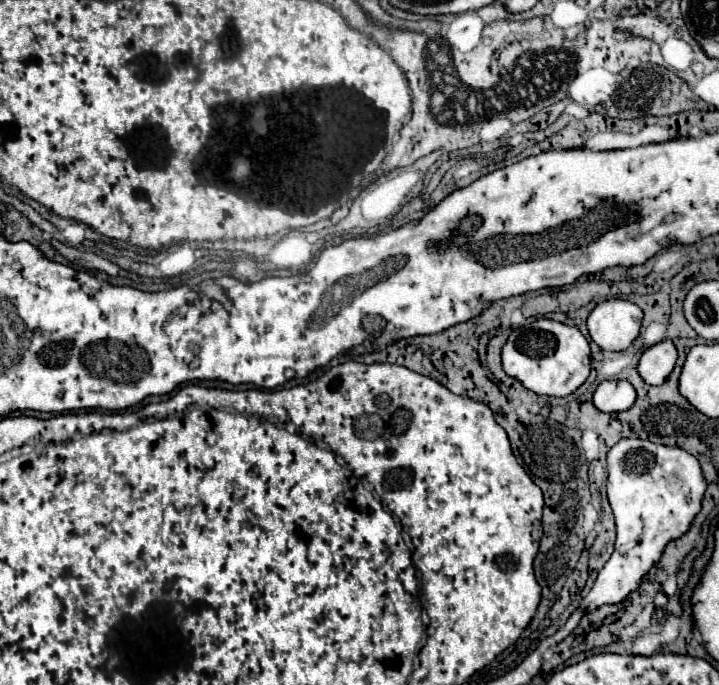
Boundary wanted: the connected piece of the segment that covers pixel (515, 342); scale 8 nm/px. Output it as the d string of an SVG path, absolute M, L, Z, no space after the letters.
M540 318L518 330L512 330L502 348L504 372L522 382L524 388L546 396L572 394L590 374L590 346L578 328Z

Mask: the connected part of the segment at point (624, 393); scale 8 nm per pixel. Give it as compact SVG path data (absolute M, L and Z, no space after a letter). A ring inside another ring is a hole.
M606 380L600 382L594 392L594 406L600 412L624 412L636 400L636 390L626 380Z

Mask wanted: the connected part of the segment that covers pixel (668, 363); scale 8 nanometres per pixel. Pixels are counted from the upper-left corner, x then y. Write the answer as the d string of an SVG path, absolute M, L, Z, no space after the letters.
M662 340L654 346L650 346L648 350L644 350L640 362L638 362L638 374L642 376L642 380L646 384L662 384L668 374L672 372L674 364L676 364L676 348L672 344L672 340Z

